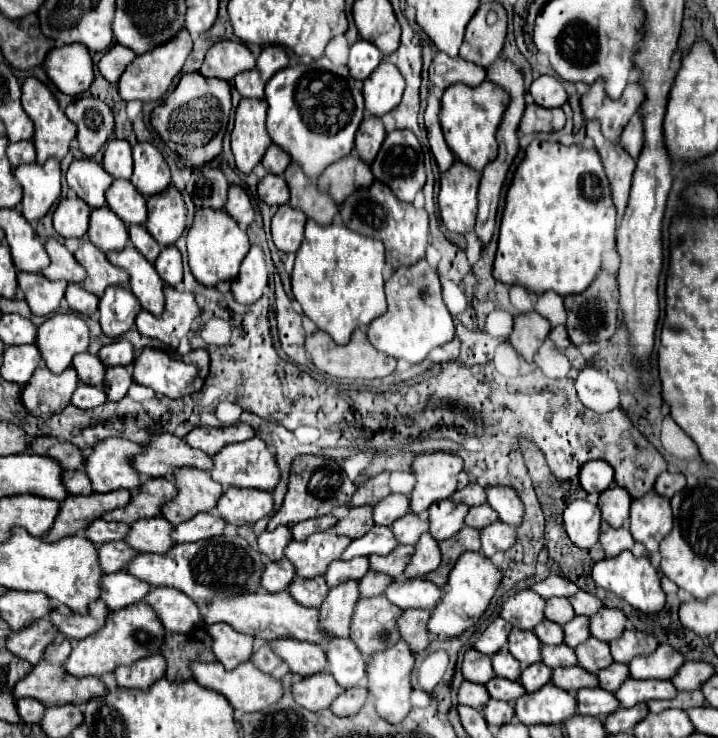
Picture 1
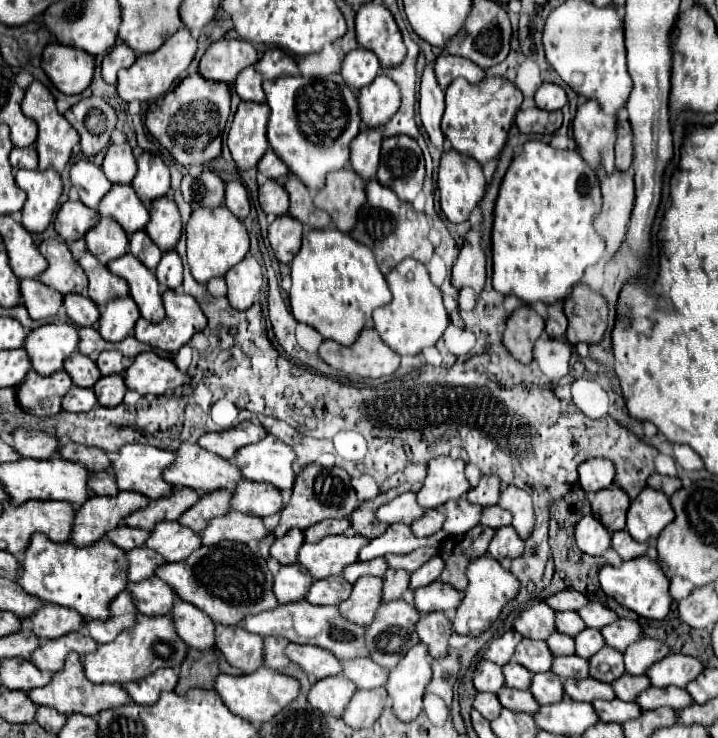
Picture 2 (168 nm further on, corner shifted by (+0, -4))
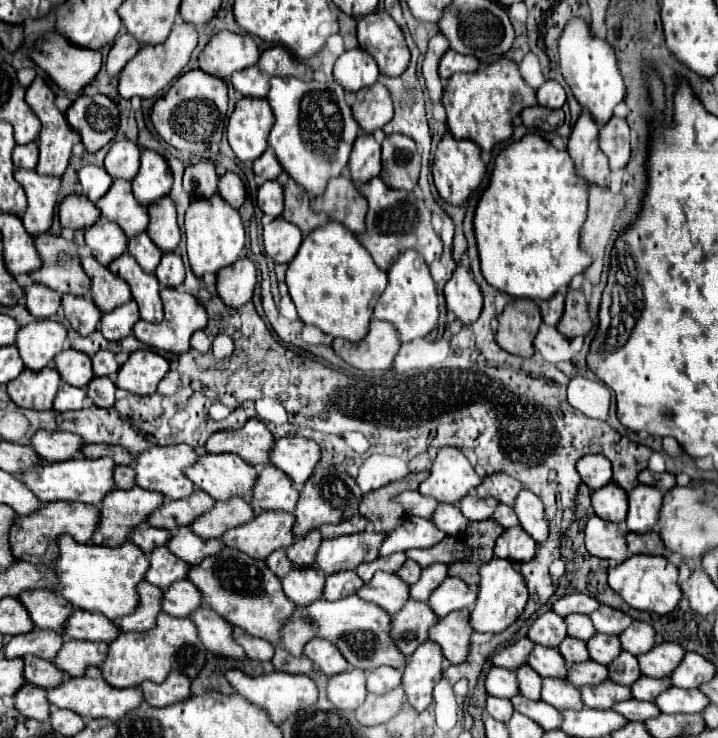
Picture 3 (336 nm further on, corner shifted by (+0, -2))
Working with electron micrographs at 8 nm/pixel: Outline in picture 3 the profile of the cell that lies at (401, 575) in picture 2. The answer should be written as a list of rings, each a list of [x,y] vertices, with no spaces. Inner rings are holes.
[[[408,560],[398,572],[396,572],[396,576],[400,576],[406,584],[414,584],[418,578],[420,578],[420,566],[416,564],[416,562],[412,562],[412,560]]]

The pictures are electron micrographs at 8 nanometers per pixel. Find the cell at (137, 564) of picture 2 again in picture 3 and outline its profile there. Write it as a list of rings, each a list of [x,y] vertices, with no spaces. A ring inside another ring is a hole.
[[[160,546],[150,554],[150,570],[144,574],[144,580],[158,588],[166,588],[172,582],[186,578],[188,568],[190,566],[176,558],[166,546]]]

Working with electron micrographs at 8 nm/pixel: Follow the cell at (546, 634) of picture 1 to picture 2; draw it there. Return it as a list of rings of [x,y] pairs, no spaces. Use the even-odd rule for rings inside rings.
[[[554,632],[546,642],[554,656],[572,656],[574,654],[574,638],[570,638],[566,634]]]

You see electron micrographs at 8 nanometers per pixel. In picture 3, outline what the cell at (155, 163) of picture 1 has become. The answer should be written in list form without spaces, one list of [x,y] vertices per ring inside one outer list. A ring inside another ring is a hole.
[[[142,150],[140,172],[134,178],[134,198],[148,206],[150,202],[166,196],[172,188],[172,172],[166,160],[154,150]]]

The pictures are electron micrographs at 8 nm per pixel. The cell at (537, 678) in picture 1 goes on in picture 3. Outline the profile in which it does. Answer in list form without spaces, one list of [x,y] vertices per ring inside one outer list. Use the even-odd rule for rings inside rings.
[[[562,678],[542,680],[542,700],[560,712],[582,708],[582,700],[578,698],[578,688],[574,688],[568,680],[562,680]]]

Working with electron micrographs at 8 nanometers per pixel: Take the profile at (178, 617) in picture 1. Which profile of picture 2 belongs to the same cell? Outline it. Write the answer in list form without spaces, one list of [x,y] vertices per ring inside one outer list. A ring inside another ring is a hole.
[[[176,600],[172,610],[172,620],[176,624],[178,636],[190,646],[198,650],[206,650],[214,646],[214,622],[202,610],[192,606],[190,602]]]

